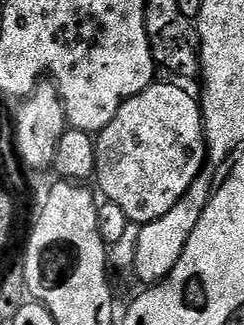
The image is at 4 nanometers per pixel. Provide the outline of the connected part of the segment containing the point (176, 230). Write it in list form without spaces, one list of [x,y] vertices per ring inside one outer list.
[[[210,169],[200,171],[199,176],[189,185],[187,192],[165,213],[165,217],[157,217],[157,221],[144,223],[138,228],[139,236],[135,239],[135,275],[143,285],[160,283],[177,265],[193,229],[197,229],[197,221],[201,221],[201,213],[209,205],[211,196],[217,186],[217,178]]]

